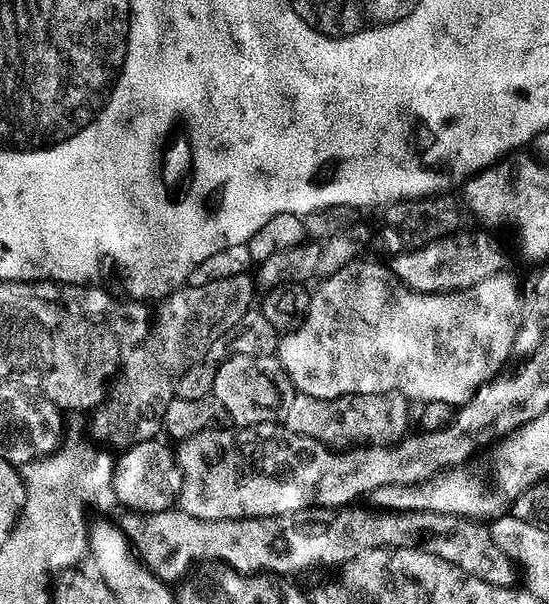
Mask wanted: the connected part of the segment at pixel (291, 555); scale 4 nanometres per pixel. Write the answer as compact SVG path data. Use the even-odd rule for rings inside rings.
M347 506L334 514L327 510L309 510L294 516L267 516L260 524L193 518L182 529L195 532L191 545L196 549L196 561L203 561L212 548L218 558L227 563L224 565L228 569L242 574L274 574L279 578L291 578L294 572L303 572L318 564L341 566L370 548L416 548L437 554L437 558L445 558L445 562L453 562L453 566L493 586L510 588L516 583L517 564L493 542L493 534L486 523L470 516L451 516L428 510L385 510L379 515L364 516L355 506Z

